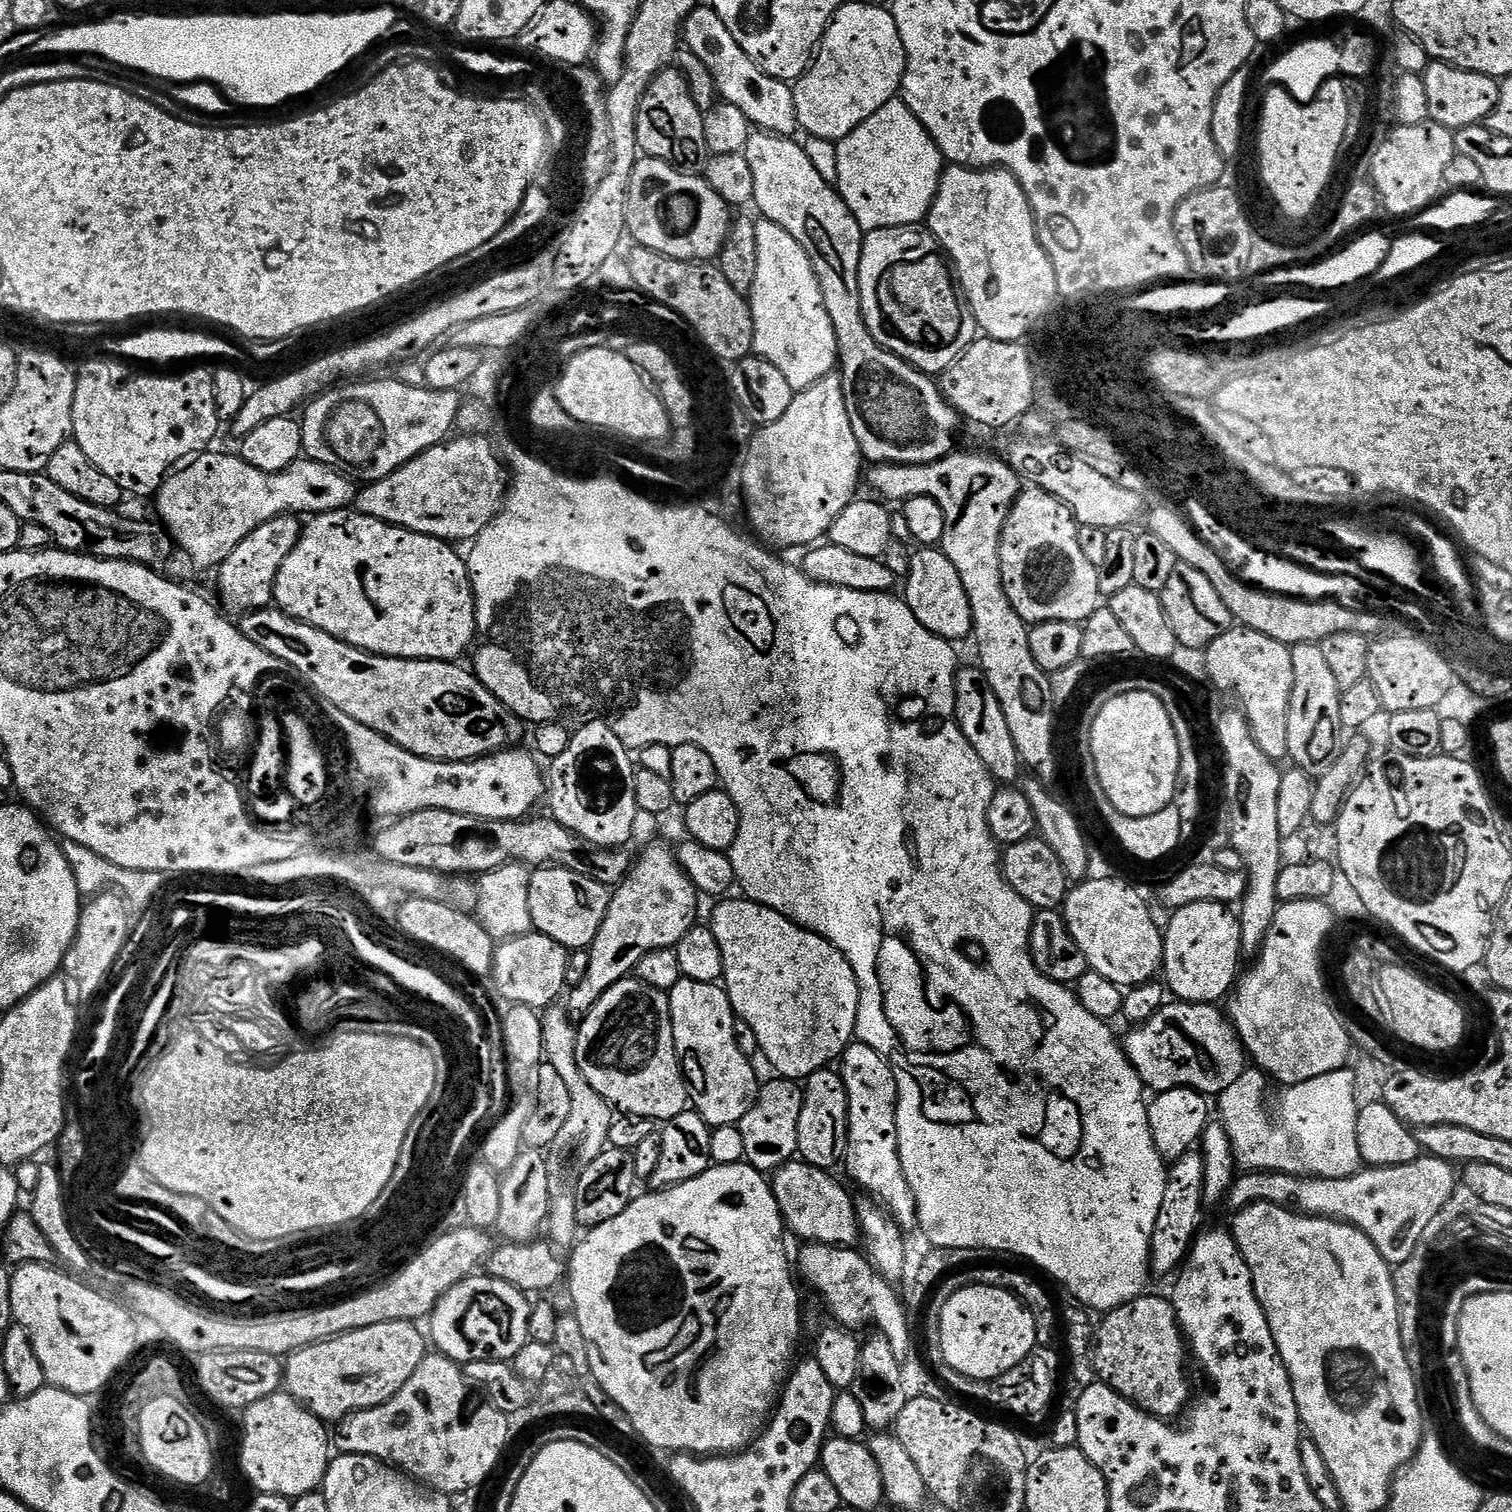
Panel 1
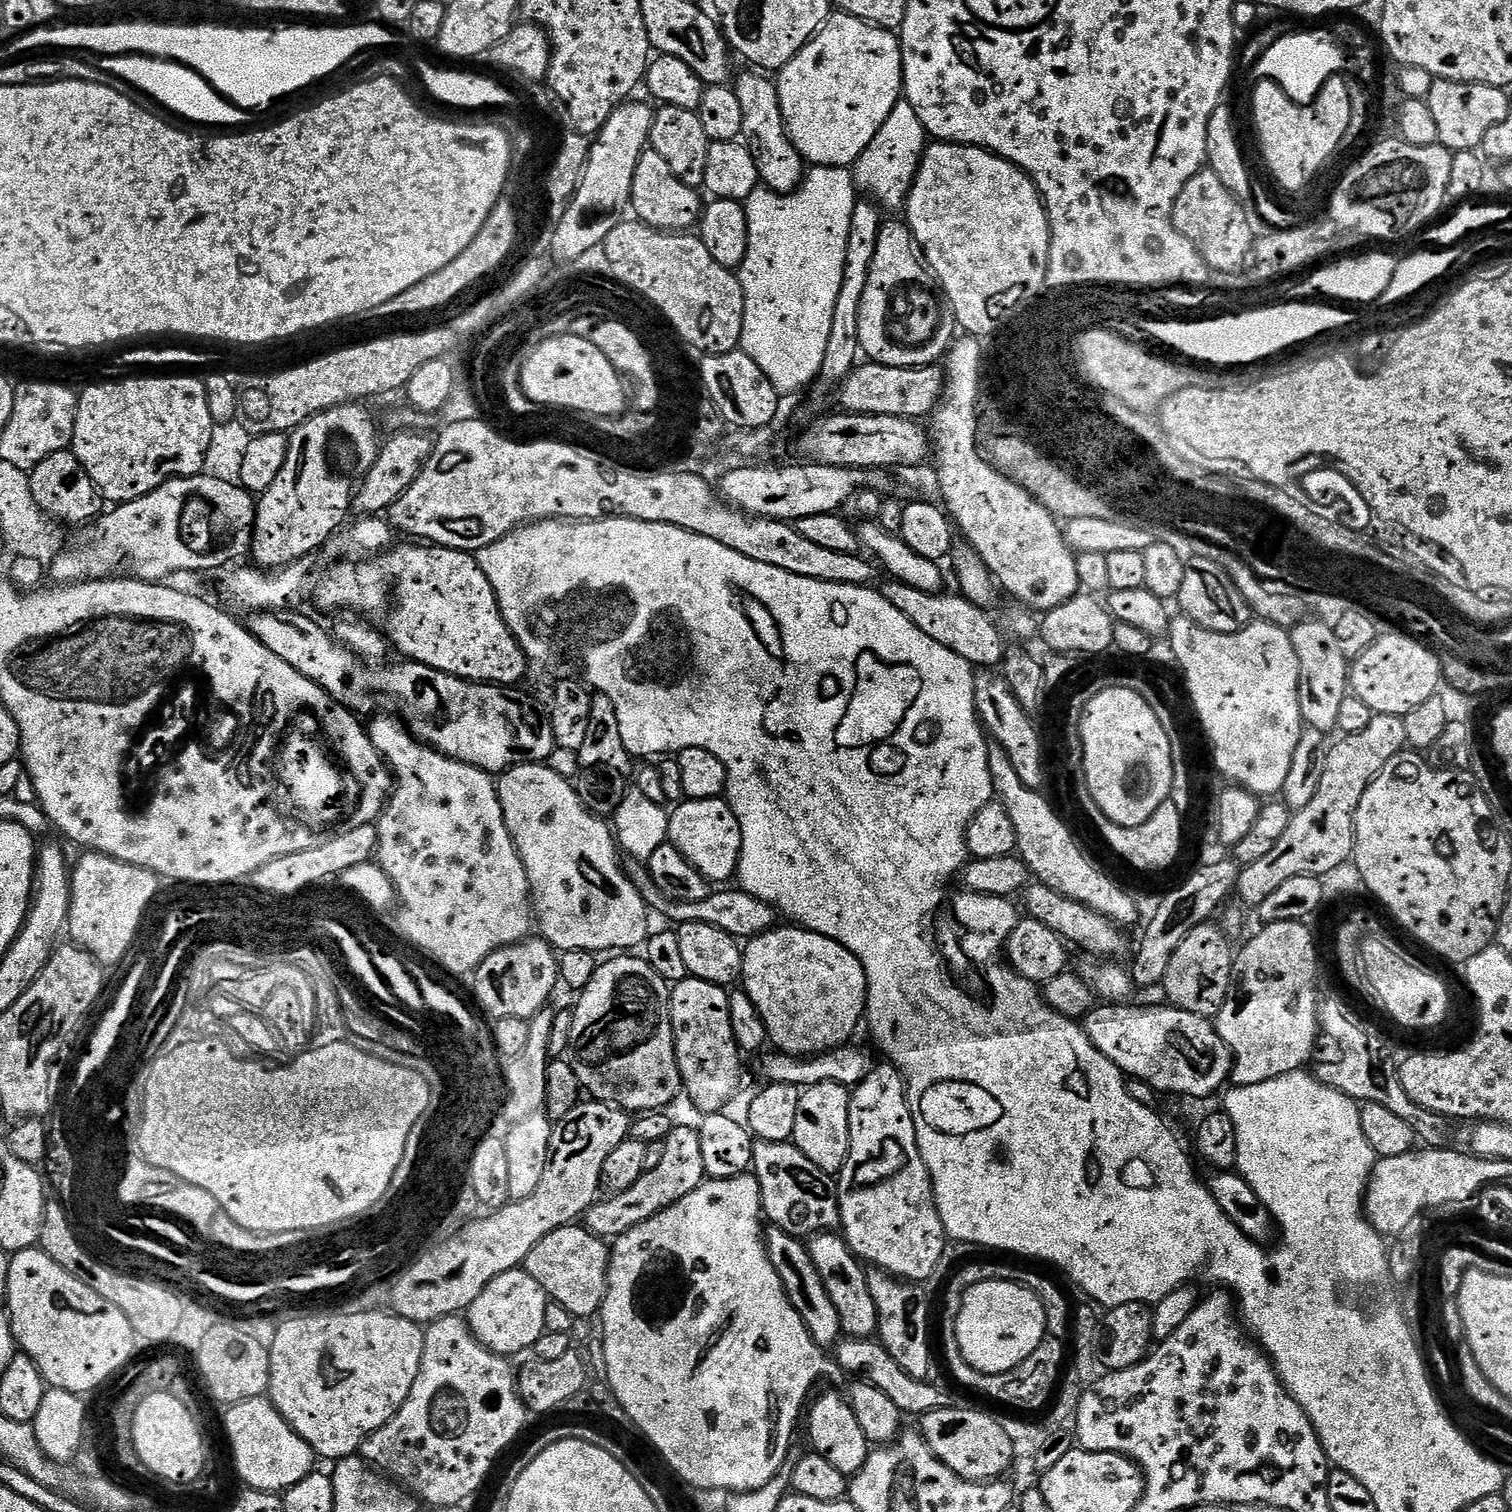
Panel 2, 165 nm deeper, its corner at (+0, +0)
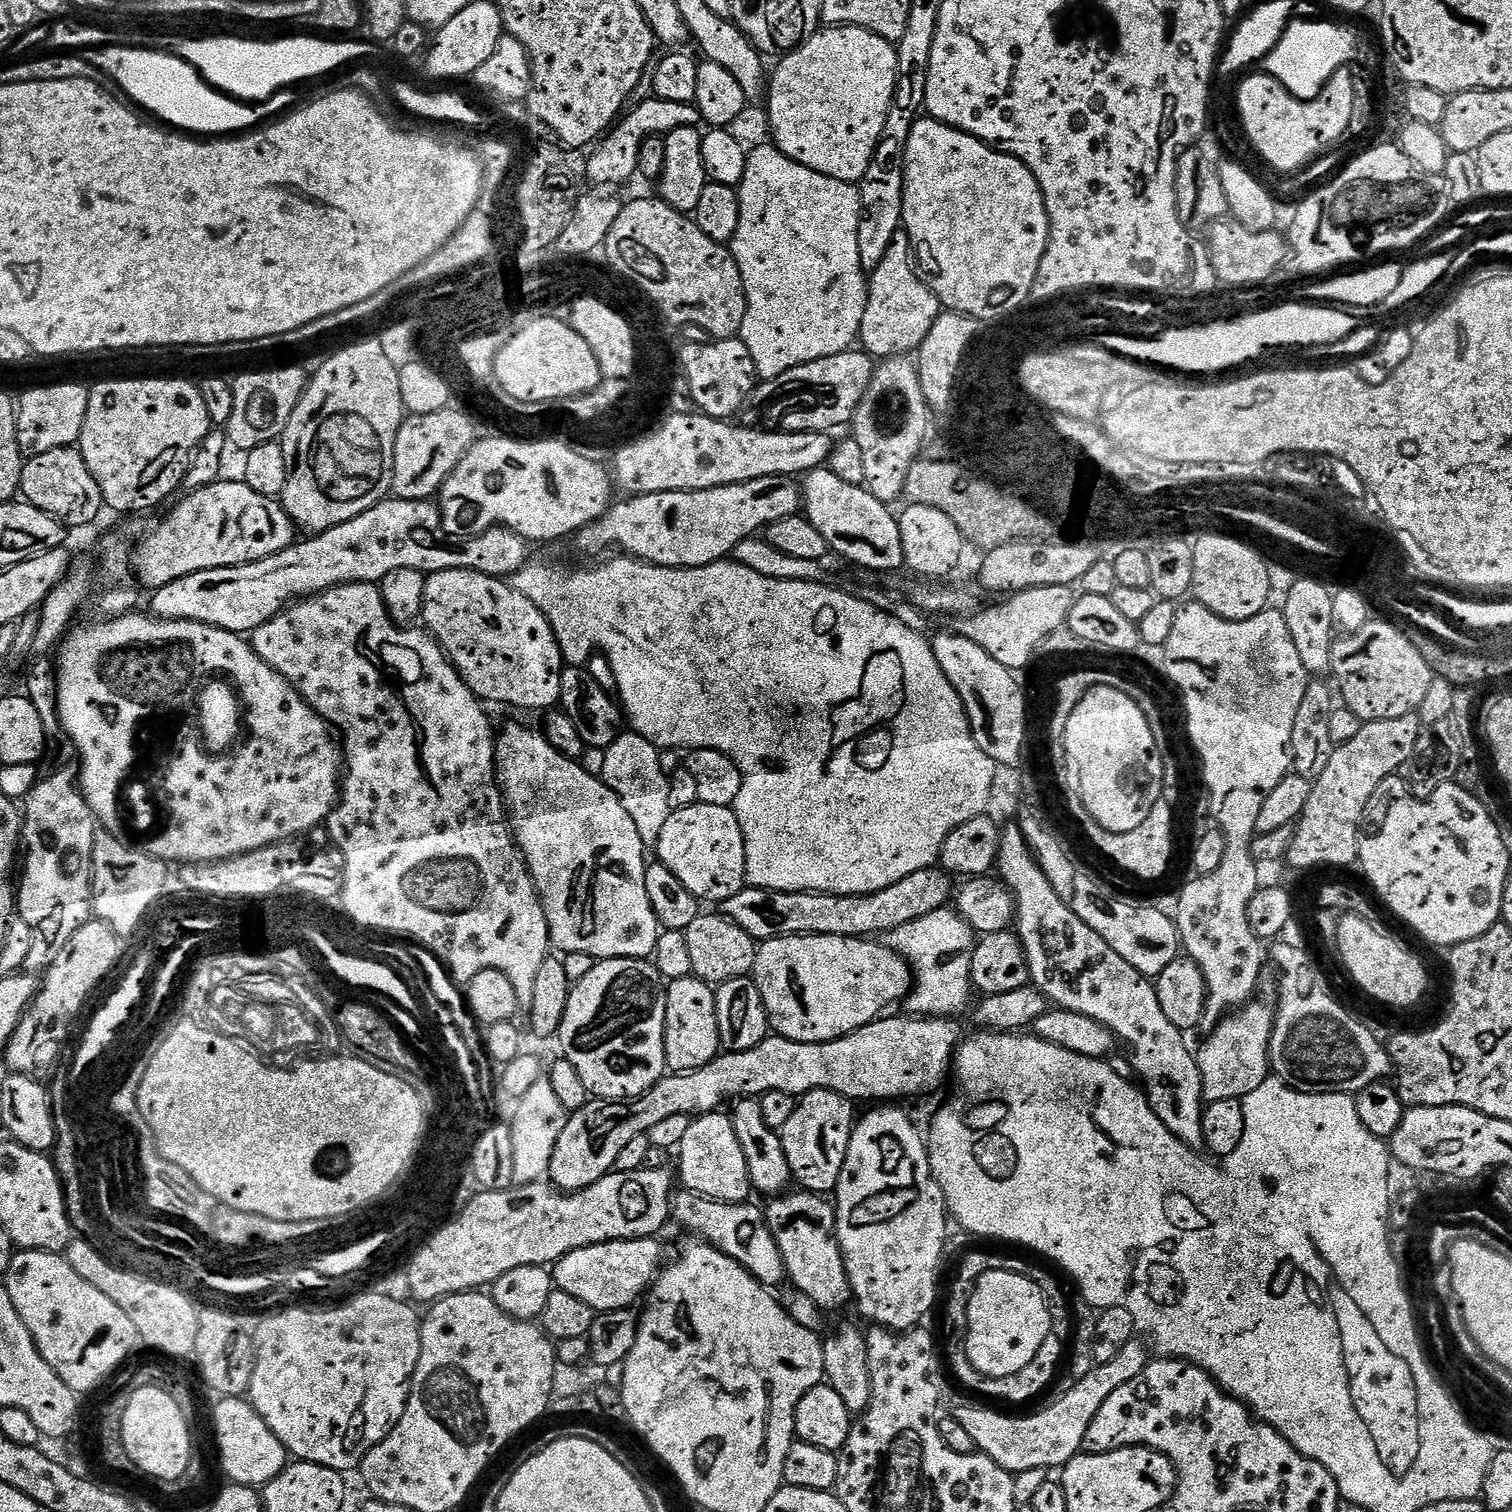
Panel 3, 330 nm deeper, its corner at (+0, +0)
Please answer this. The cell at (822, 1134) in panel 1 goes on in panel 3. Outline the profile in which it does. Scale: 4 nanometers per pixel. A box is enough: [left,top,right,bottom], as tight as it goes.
[779,1090,854,1194]

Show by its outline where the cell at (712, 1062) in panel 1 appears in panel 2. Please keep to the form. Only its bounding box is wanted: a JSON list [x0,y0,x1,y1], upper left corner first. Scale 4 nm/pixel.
[671,976,742,1114]

